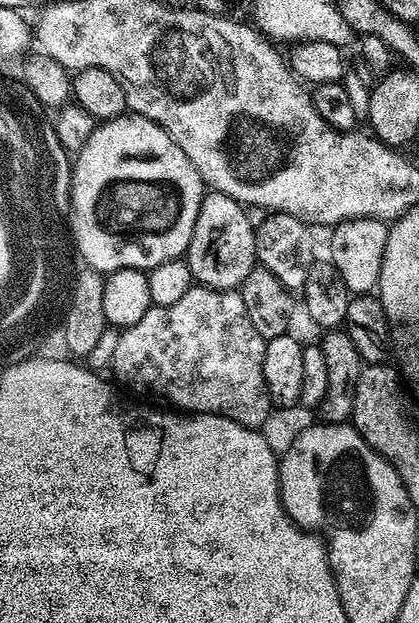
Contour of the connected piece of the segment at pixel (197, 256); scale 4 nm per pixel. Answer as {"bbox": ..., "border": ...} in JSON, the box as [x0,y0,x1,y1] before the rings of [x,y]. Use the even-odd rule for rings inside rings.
{"bbox":[185,192,257,290],"border":[[[208,192],[197,211],[193,239],[185,254],[192,278],[211,289],[238,290],[249,271],[257,265],[254,237],[255,229],[248,224],[246,211],[240,202],[224,193]]]}

